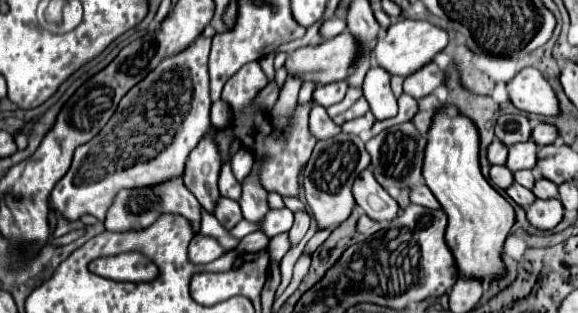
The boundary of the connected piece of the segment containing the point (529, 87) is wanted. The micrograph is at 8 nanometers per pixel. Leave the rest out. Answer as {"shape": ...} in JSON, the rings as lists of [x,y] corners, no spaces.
{"shape":[[[525,67],[513,77],[507,83],[507,93],[511,103],[521,111],[539,115],[559,113],[559,103],[551,85],[545,81],[541,71],[533,67]]]}

